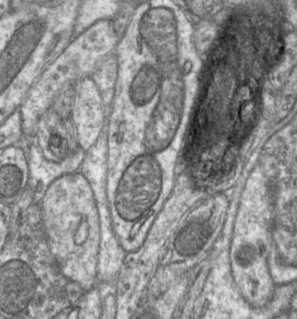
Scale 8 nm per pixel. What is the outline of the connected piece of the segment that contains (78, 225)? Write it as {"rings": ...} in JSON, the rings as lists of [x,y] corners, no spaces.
{"rings":[[[79,171],[55,179],[40,204],[43,229],[52,255],[65,277],[90,291],[98,285],[99,214],[88,180]]]}

